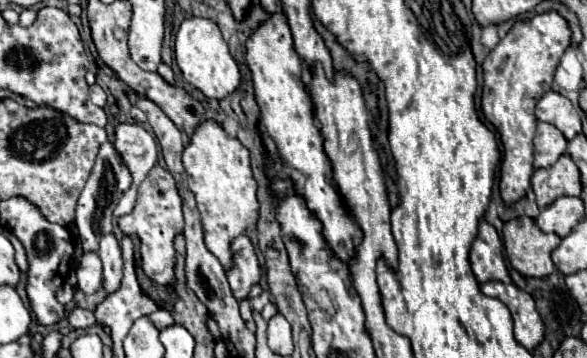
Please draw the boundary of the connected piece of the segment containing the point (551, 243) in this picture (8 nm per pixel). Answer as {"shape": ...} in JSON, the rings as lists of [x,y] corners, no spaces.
{"shape":[[[522,215],[504,223],[502,239],[510,265],[526,277],[546,277],[554,271],[550,253],[560,245],[556,233],[544,233],[534,219]]]}

